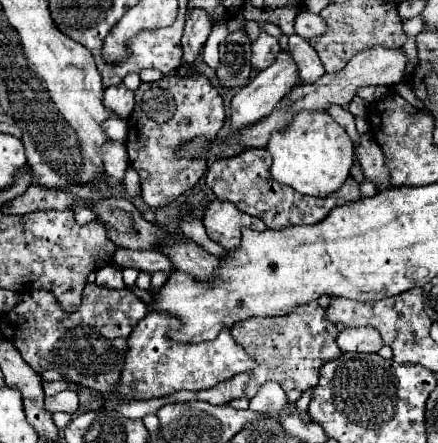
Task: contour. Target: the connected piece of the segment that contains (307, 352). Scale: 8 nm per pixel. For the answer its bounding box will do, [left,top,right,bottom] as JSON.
[116,301,342,419]

